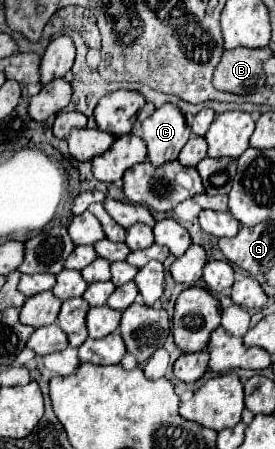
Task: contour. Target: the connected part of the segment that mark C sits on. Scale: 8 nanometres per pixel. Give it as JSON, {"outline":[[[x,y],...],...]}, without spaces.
{"outline":[[[165,104],[157,108],[143,124],[143,140],[147,144],[147,160],[153,166],[177,160],[181,148],[191,138],[191,130],[185,116],[175,104]]]}

